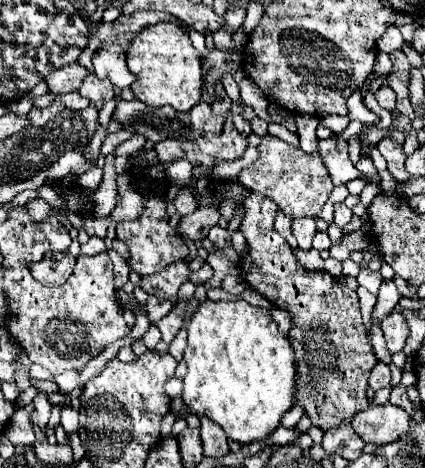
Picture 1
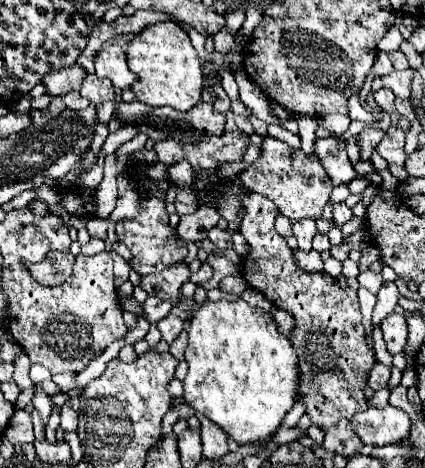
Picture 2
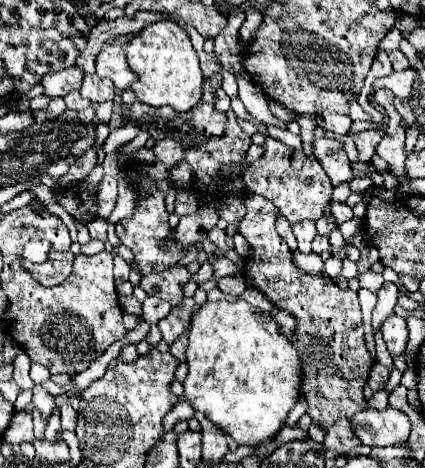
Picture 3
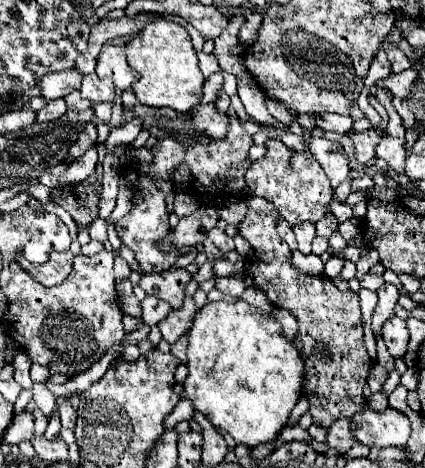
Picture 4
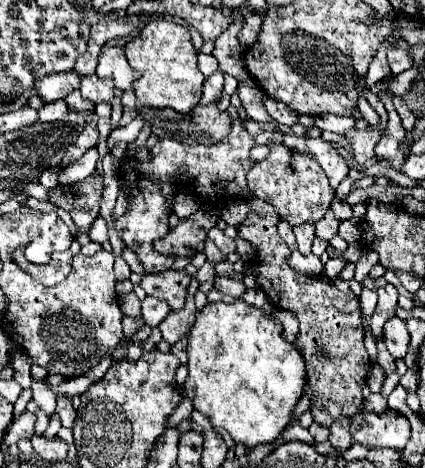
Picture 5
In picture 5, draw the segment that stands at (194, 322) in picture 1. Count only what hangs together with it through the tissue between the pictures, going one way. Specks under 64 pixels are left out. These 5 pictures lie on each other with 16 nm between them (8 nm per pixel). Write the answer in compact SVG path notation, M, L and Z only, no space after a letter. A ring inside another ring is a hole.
M236 300L232 304L212 302L206 304L192 326L188 336L188 378L186 396L192 400L194 408L202 412L214 428L224 428L236 444L254 448L258 444L276 442L284 428L292 422L292 412L302 398L306 386L304 358L298 348L284 340L282 324L270 314Z

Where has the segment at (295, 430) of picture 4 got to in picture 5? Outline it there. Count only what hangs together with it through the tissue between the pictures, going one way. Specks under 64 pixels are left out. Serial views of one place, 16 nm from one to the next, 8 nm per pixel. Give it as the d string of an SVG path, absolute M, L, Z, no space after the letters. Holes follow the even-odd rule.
M298 423L289 425L282 433L285 442L300 441L312 445L315 439L310 435L308 429L302 428Z

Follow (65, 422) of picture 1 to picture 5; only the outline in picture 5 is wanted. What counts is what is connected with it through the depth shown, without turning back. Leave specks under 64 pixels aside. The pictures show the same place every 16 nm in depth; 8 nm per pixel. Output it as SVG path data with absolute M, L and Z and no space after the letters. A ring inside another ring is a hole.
M58 396L56 400L58 400L56 402L56 414L62 420L62 426L72 428L74 420L76 420L76 410L72 408L72 400L68 396Z

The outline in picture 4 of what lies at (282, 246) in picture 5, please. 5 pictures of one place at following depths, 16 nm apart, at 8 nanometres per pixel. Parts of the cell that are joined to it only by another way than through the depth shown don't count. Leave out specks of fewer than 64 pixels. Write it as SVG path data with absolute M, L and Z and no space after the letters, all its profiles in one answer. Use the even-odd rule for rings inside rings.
M258 196L246 198L248 214L238 226L238 234L250 242L254 248L254 258L248 262L256 286L268 296L276 308L284 308L298 318L300 330L296 338L296 348L304 360L306 382L304 390L310 392L310 414L318 426L330 428L338 418L352 418L356 412L364 410L362 388L372 366L372 360L364 348L364 328L358 296L350 292L340 292L330 278L306 276L290 266L290 248L278 236L276 222L278 212L268 200Z

